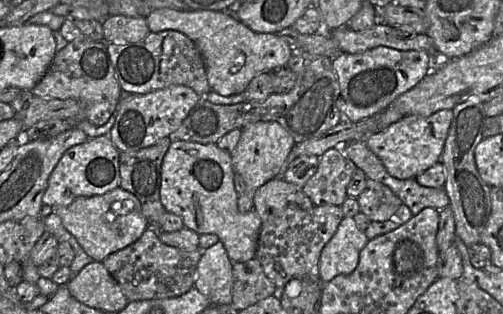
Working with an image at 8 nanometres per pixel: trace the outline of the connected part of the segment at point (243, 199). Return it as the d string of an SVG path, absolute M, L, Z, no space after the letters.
M258 121L242 129L241 138L231 153L235 174L239 174L246 183L246 190L238 198L238 209L246 213L253 209L255 191L281 172L282 166L295 146L296 141L290 133L276 121Z

